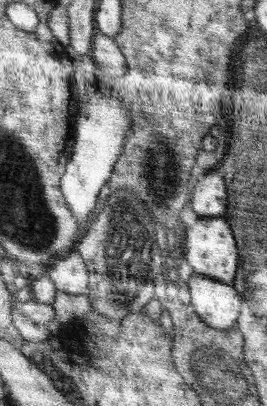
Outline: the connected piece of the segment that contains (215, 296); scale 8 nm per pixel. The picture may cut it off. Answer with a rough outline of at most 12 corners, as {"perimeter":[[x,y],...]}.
{"perimeter":[[193,273],[193,310],[216,330],[235,327],[234,285]]}

